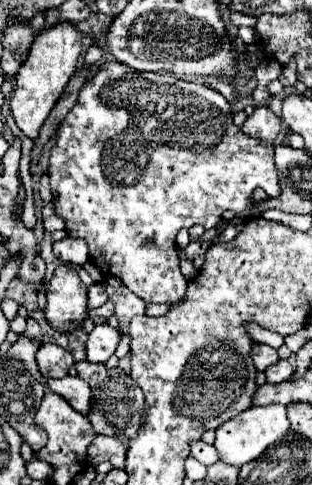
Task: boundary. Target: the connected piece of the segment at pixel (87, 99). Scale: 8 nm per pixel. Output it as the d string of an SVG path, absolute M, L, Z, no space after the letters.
M108 62L100 72L80 90L76 106L70 110L70 114L64 118L64 122L58 128L58 142L52 150L50 156L50 184L52 192L58 194L56 200L56 214L60 214L66 220L66 232L68 236L74 238L84 238L90 248L90 260L102 268L108 276L116 276L122 280L124 286L128 286L138 298L144 302L154 302L154 304L168 304L174 306L180 300L184 300L188 280L180 274L178 268L178 252L176 252L176 234L182 228L192 228L196 224L204 226L206 230L214 228L218 220L222 218L222 212L232 210L238 216L244 216L244 212L250 210L250 196L254 188L262 188L266 194L276 196L280 192L278 188L278 170L274 166L274 146L264 140L256 140L246 136L234 122L232 122L232 110L228 100L202 84L192 84L186 80L176 78L172 72L138 72L132 70L130 66L122 66L120 62Z

